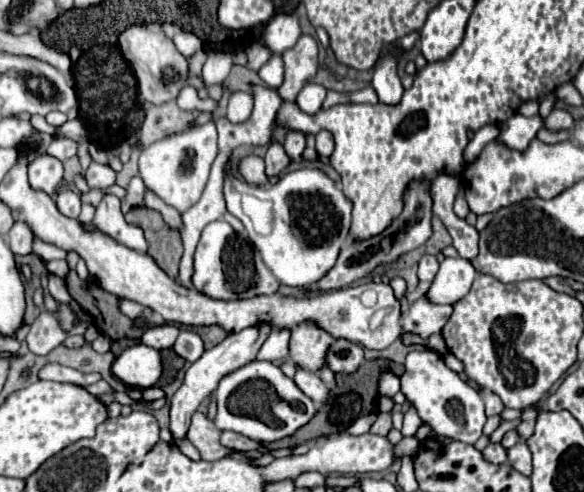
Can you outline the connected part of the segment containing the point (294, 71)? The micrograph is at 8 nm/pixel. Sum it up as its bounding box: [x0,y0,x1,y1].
[276,35,318,101]

